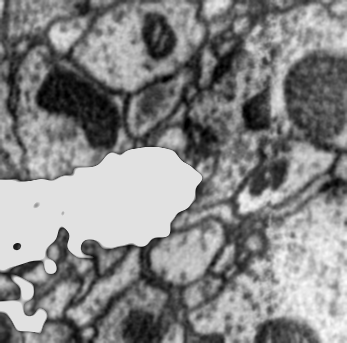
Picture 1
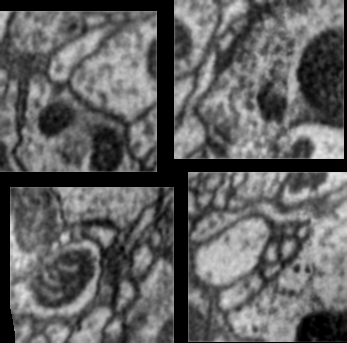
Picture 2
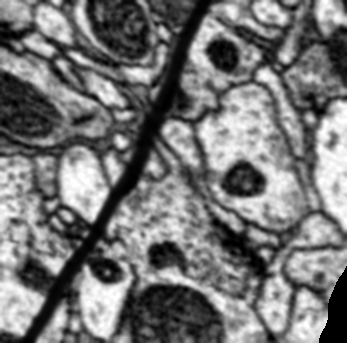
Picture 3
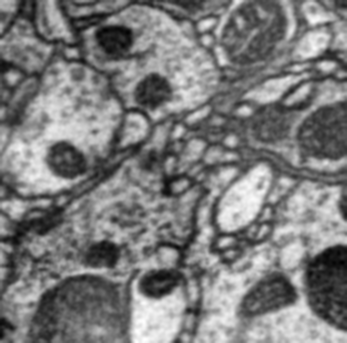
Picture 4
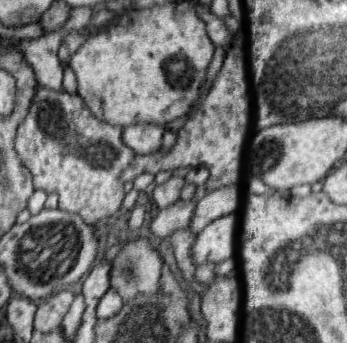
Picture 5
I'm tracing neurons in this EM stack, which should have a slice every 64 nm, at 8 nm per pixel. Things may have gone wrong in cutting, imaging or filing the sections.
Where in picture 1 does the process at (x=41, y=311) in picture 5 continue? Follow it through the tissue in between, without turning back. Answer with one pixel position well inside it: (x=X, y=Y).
(x=52, y=308)

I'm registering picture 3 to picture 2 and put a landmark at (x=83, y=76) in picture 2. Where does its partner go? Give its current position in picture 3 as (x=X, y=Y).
(x=260, y=100)

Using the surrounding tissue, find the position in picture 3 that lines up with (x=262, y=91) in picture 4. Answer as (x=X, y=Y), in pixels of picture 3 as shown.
(x=98, y=82)

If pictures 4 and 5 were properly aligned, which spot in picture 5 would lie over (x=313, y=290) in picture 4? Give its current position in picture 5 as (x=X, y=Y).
(x=279, y=313)

